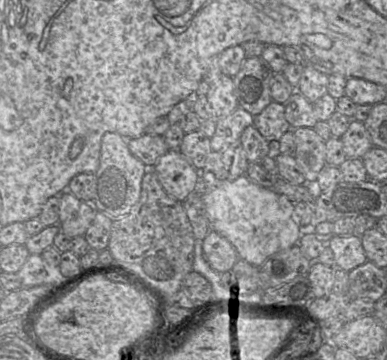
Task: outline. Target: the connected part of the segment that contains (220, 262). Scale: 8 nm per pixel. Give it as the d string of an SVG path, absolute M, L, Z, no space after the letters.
M214 230L203 239L202 249L205 260L217 272L230 271L239 259L234 246Z

